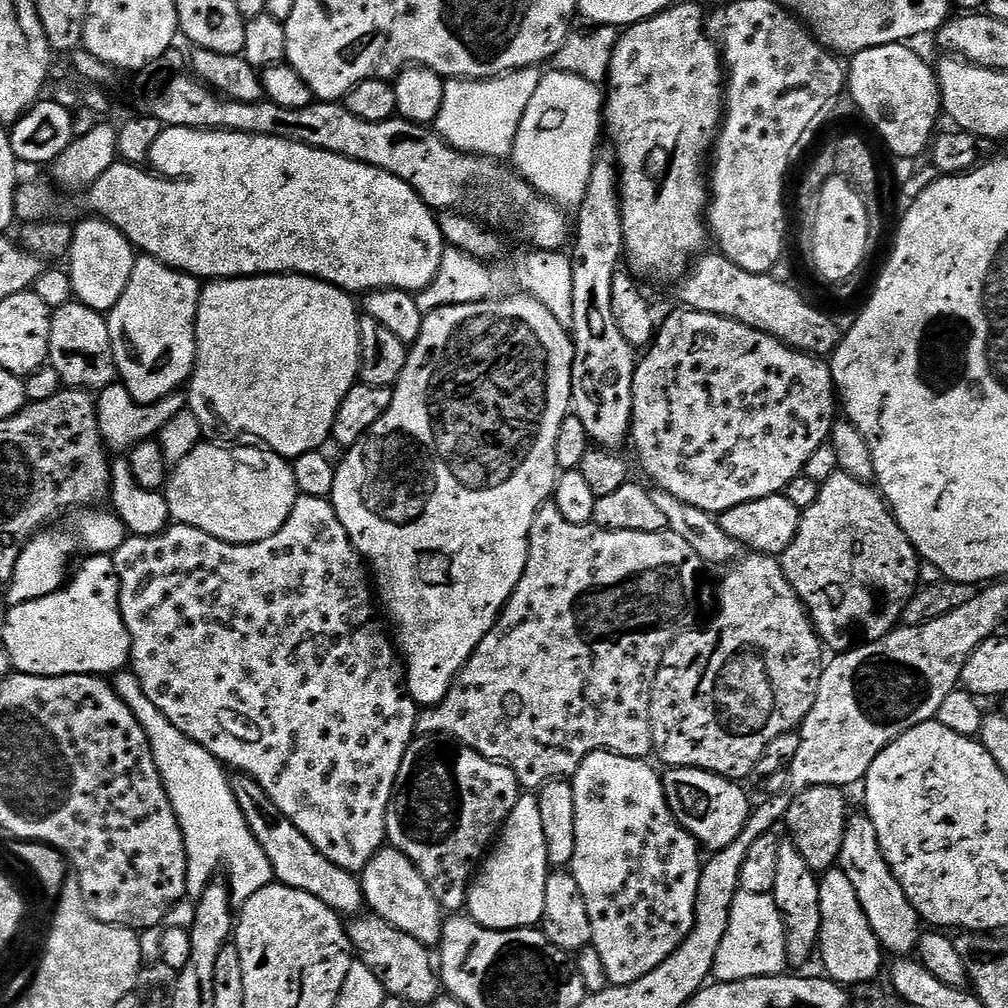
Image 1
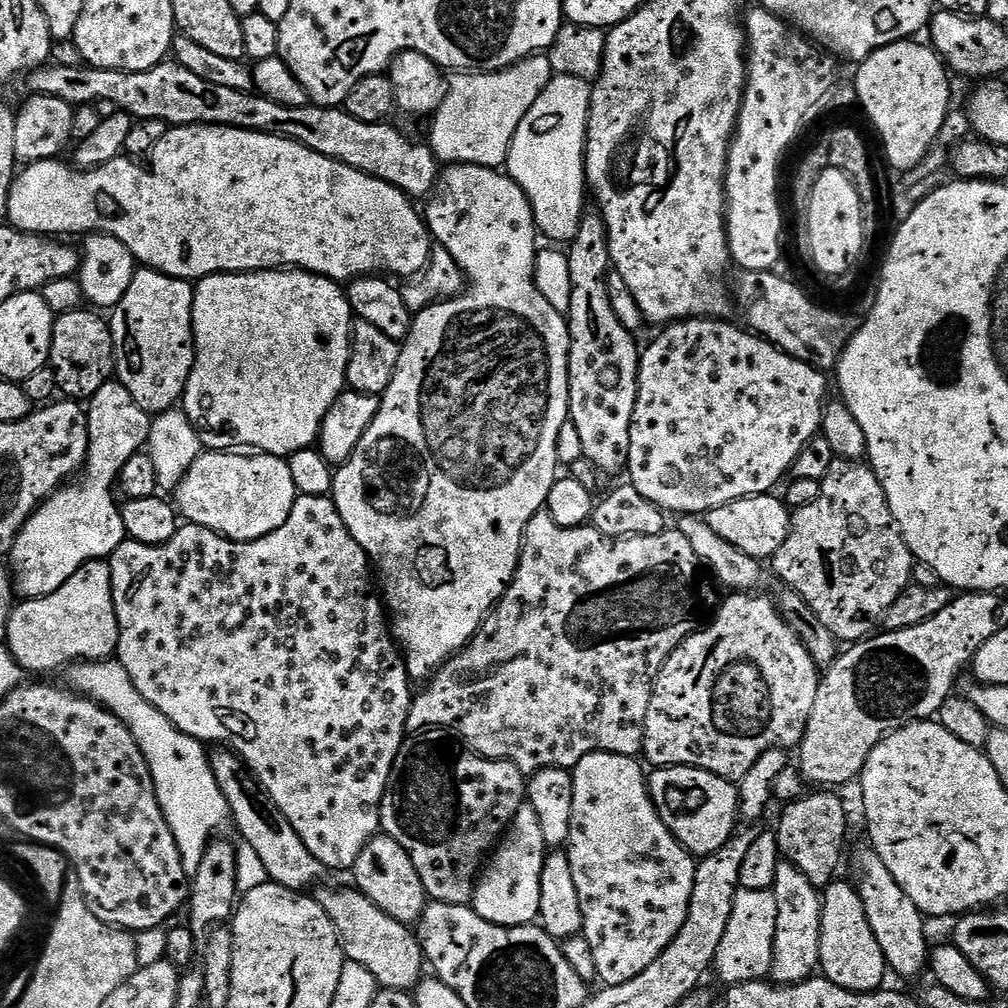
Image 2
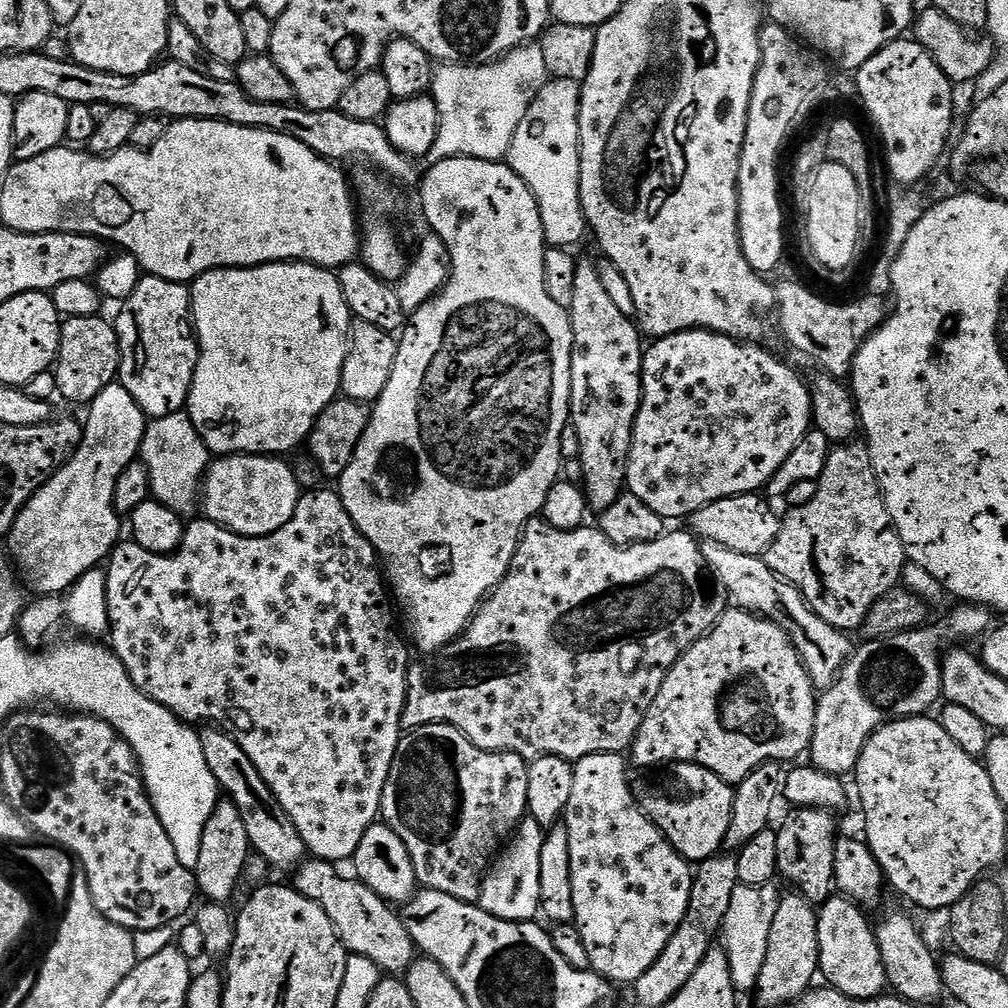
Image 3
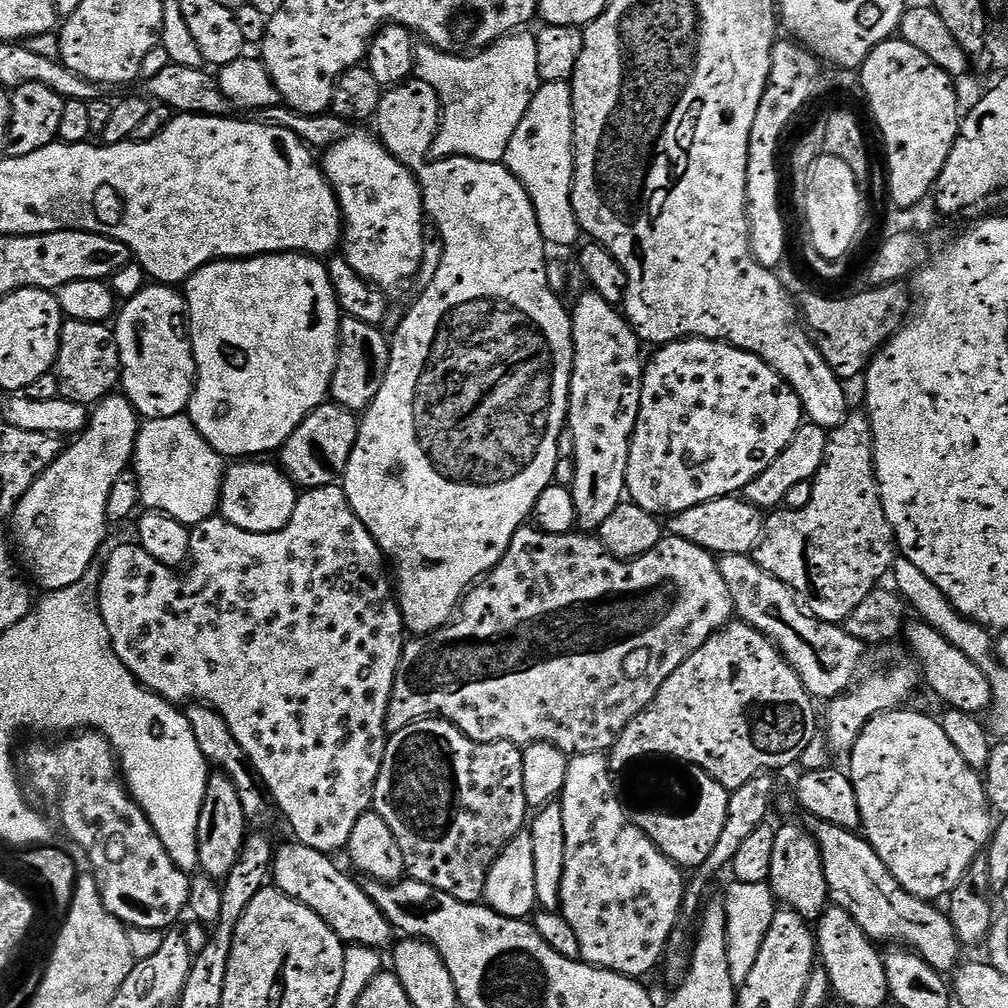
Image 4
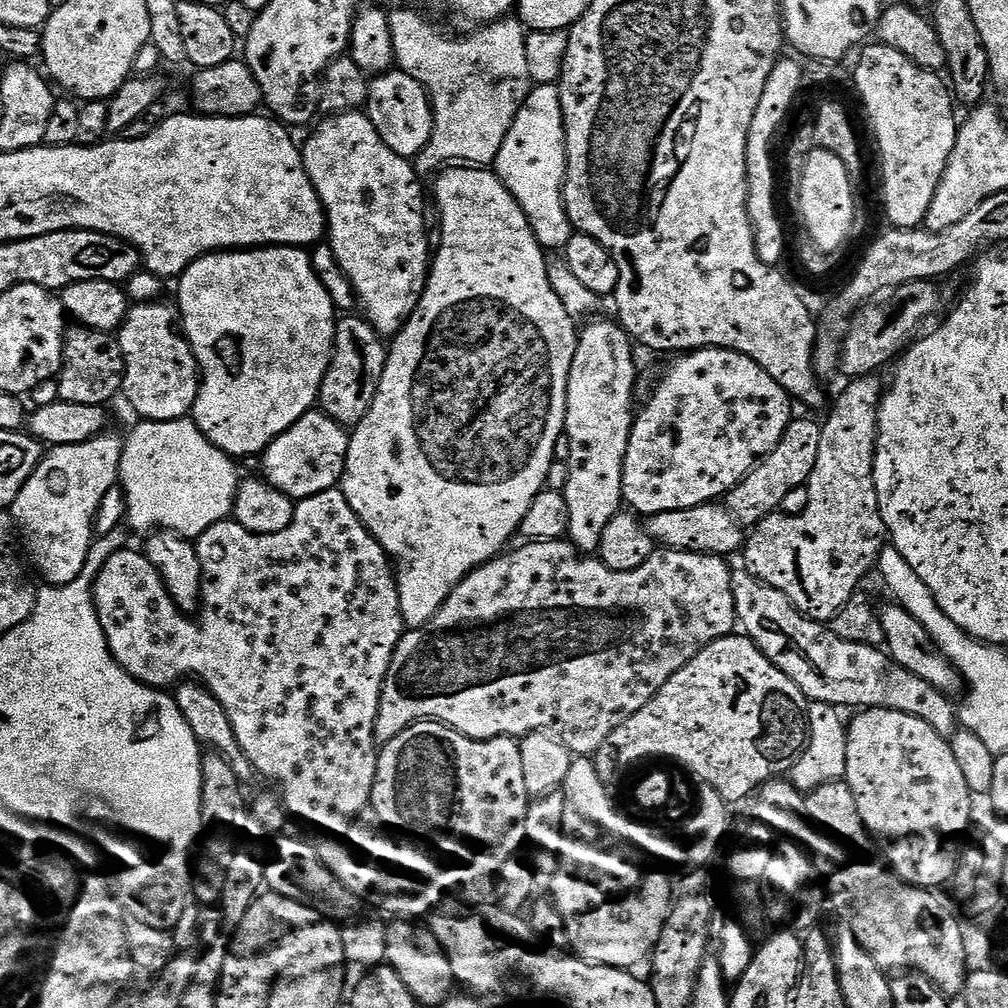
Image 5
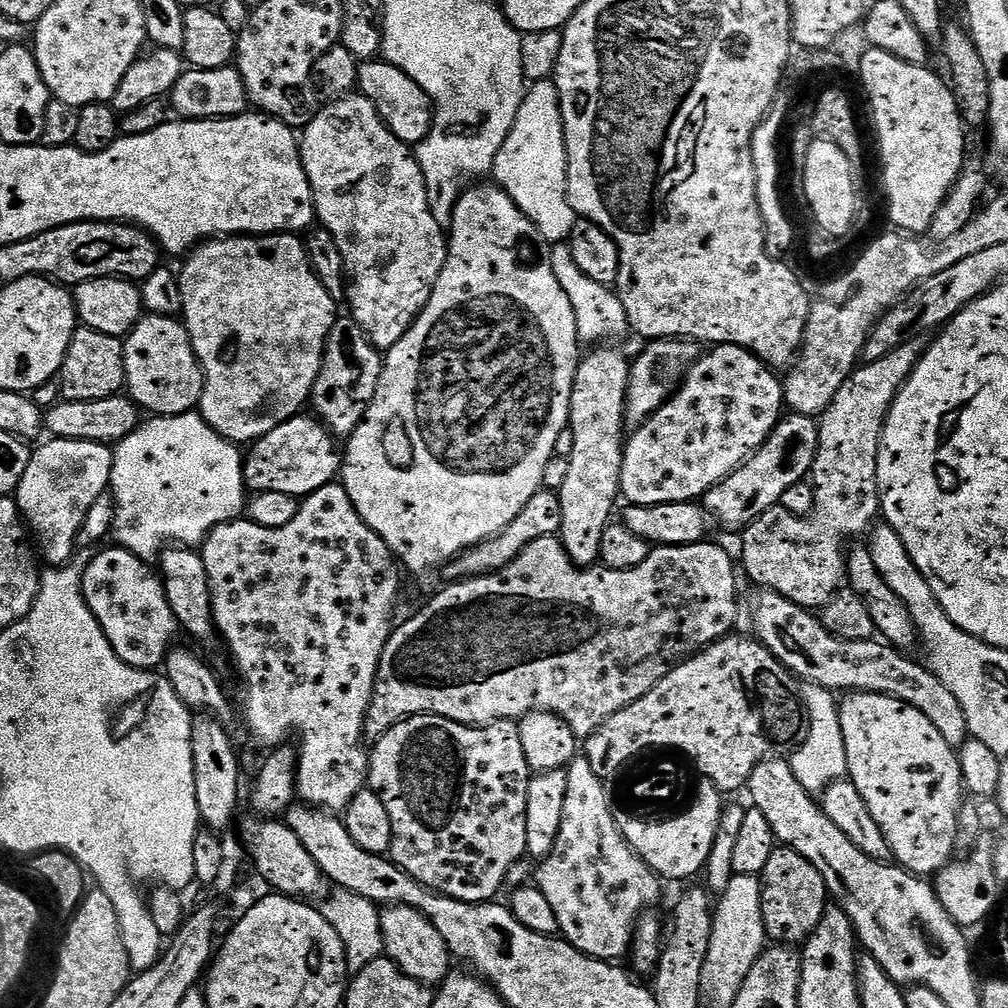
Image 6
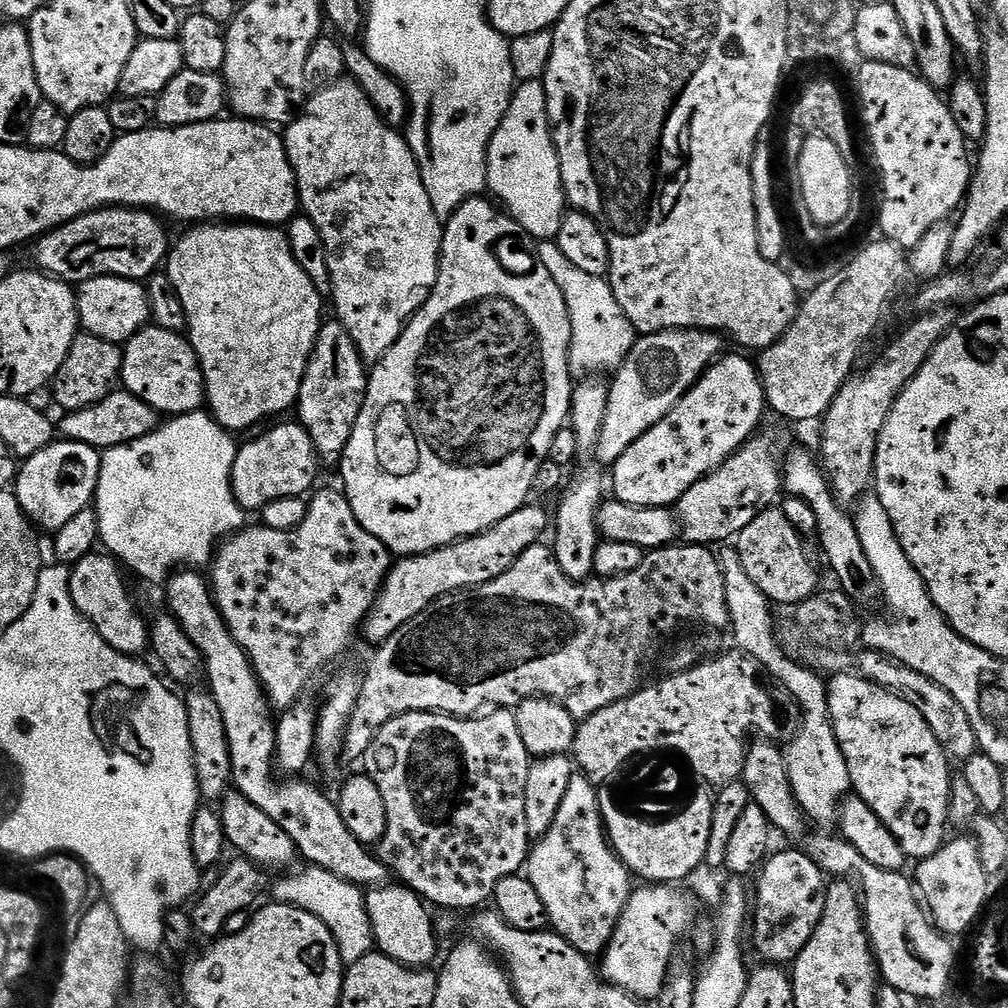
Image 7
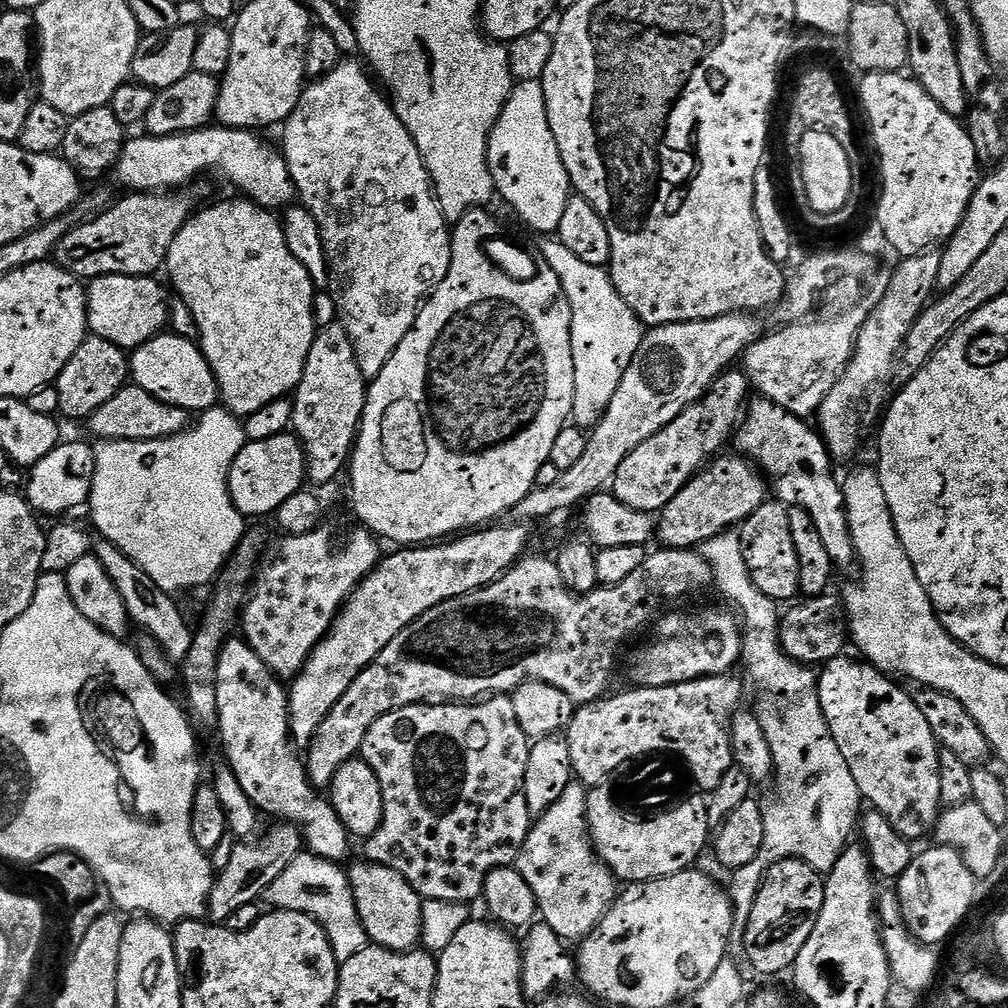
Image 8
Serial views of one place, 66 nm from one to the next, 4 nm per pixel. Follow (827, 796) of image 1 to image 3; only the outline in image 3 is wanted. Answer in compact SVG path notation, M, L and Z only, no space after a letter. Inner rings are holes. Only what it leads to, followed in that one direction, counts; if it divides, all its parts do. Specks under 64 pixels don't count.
M796 808L776 828L778 838L778 873L813 906L825 904L834 895L834 850L838 839L836 819L827 808Z

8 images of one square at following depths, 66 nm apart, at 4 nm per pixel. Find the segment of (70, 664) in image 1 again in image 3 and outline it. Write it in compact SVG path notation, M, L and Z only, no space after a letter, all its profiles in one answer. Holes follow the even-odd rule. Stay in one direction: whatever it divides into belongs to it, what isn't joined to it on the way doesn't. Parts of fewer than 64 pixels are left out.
M97 566L88 570L80 580L69 588L66 594L45 595L37 599L37 604L29 603L20 613L18 634L20 638L33 650L40 650L49 643L48 639L64 623L74 628L75 633L88 638L100 638L100 635L109 631L108 626L108 599L106 586L108 578L103 567ZM45 643L45 644L44 644ZM44 644L44 645L43 645Z

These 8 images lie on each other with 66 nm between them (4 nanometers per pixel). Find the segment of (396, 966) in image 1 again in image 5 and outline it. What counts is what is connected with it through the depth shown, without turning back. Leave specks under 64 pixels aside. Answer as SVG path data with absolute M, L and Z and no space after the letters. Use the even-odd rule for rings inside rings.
M277 835L271 841L271 844L273 843L272 857L270 855L267 857L264 866L264 882L267 891L298 901L308 898L304 896L321 896L319 907L323 915L336 922L348 919L351 921L353 919L351 916L355 914L358 907L356 895L346 890L346 886L342 886L342 882L338 882L338 878L334 878L334 874L330 874L326 866L322 866L315 847L311 843L307 844L296 836L288 835Z

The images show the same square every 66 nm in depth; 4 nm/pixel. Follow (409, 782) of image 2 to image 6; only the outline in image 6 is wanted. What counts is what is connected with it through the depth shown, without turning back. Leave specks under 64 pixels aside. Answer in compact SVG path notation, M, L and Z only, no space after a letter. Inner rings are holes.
M409 716L407 720L403 720L400 724L395 724L390 731L382 734L380 740L375 741L371 745L370 755L368 758L368 784L371 791L378 794L378 798L382 798L382 806L386 808L386 814L390 814L390 826L392 827L392 847L390 849L390 859L392 863L396 864L403 872L408 872L416 879L422 886L432 889L434 892L439 892L442 896L449 896L458 902L466 902L467 904L487 904L495 901L496 896L500 892L500 887L505 887L508 879L508 871L518 863L525 859L528 851L528 843L526 842L526 790L528 789L528 781L530 779L530 769L526 762L526 754L522 751L522 738L520 737L519 723L511 720L498 720L491 724L483 726L473 726L471 724L459 724L453 720L447 720L441 716Z

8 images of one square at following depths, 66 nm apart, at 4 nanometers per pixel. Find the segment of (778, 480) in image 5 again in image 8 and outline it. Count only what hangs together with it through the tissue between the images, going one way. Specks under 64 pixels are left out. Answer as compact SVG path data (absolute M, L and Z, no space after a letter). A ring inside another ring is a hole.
M731 455L713 459L660 509L656 536L663 547L695 549L703 546L707 540L743 524L758 506L766 503L765 477L745 457Z

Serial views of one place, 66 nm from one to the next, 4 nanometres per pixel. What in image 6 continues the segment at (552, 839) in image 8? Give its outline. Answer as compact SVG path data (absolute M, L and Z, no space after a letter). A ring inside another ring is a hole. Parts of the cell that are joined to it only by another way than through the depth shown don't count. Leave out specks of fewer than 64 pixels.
M577 758L568 765L568 785L566 802L562 805L562 826L558 826L558 838L550 854L539 861L534 872L536 887L546 894L550 907L558 918L559 935L573 944L579 952L592 956L596 960L620 962L625 959L632 947L632 937L637 920L646 909L660 896L661 877L646 866L646 862L626 842L616 825L616 812L608 801L608 792L604 789L605 781L590 766L587 758Z

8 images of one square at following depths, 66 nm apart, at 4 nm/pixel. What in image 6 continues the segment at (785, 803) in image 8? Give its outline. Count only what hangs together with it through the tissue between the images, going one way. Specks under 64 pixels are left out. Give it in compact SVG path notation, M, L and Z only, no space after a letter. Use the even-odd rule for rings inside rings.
M809 683L803 685L802 703L806 713L806 735L802 743L791 753L790 763L794 770L794 778L802 782L805 790L813 794L820 794L835 780L843 780L848 774L840 706L837 697L829 688Z

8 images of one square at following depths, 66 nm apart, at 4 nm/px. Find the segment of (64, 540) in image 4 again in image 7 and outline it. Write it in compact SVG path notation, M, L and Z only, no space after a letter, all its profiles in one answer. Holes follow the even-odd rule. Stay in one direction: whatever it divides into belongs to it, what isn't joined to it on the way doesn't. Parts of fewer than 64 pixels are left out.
M56 440L48 444L38 454L27 457L19 467L14 481L14 495L22 506L25 516L37 527L55 532L64 528L84 508L89 507L95 499L98 478L101 474L101 451L85 443Z

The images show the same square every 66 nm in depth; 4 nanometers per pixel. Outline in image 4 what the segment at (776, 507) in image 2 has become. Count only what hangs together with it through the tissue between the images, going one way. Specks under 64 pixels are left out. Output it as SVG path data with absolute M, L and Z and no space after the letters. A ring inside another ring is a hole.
M739 495L714 498L710 502L702 502L698 506L690 506L690 510L677 512L667 521L666 528L671 535L682 538L686 542L694 542L694 546L702 546L702 550L717 557L738 554L747 556L755 553L764 536L766 516L759 508L741 498Z

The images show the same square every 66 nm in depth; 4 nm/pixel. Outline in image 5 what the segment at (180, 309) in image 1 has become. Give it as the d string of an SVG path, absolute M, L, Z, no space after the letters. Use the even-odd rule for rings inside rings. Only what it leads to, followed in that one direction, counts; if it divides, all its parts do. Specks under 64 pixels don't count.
M149 302L147 304L136 304L129 307L128 316L124 319L123 324L118 329L118 339L120 341L120 349L124 355L124 387L122 389L123 399L128 399L128 404L137 412L137 417L146 420L183 420L189 415L196 401L196 395L200 392L200 385L202 377L200 369L196 362L196 356L192 352L192 348L188 345L188 337L182 331L182 321L180 319L179 311L175 307L172 308L165 302Z

